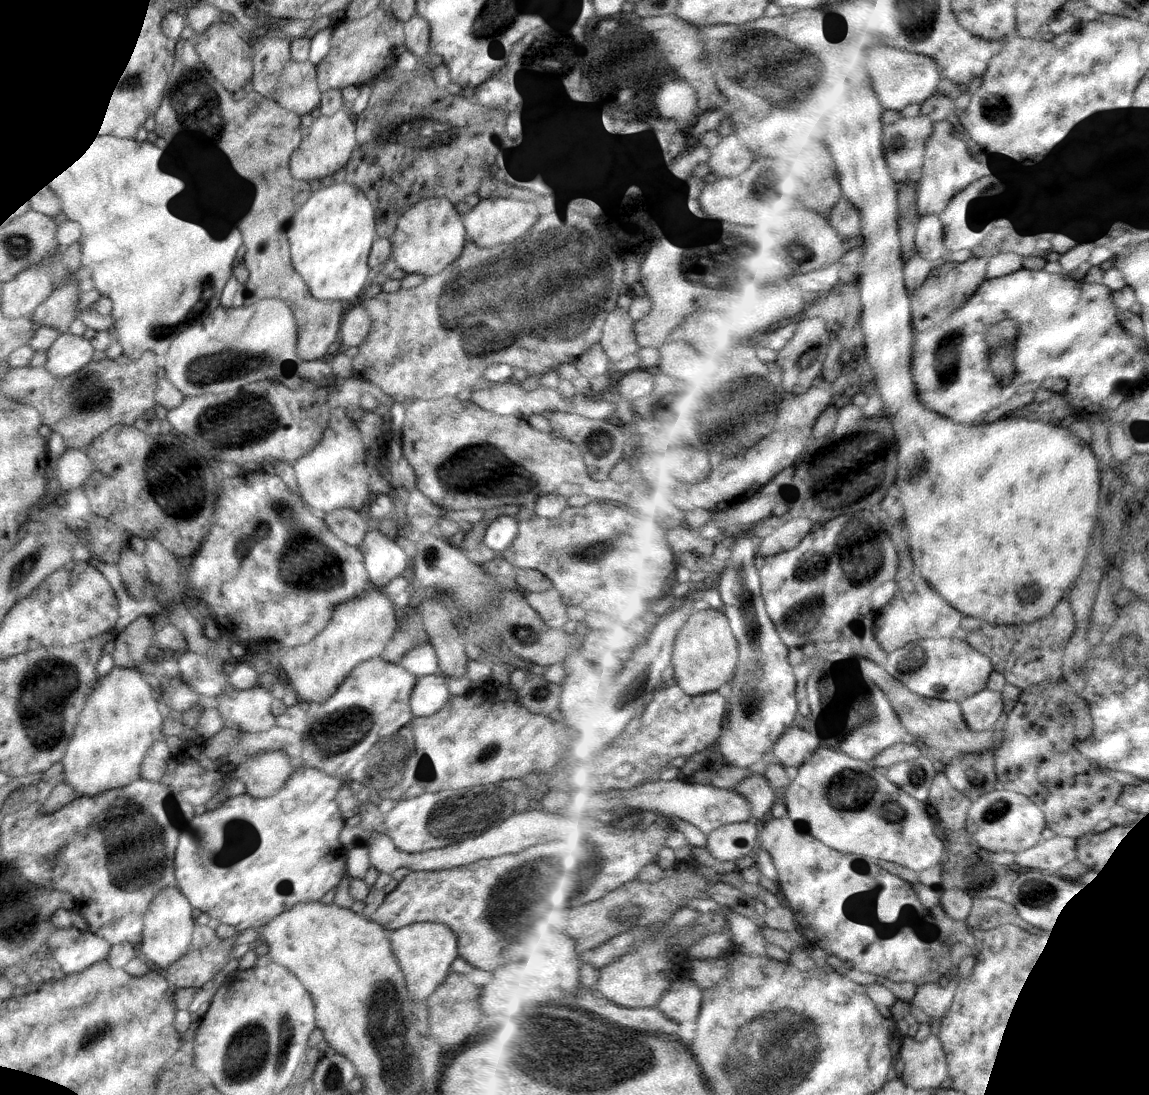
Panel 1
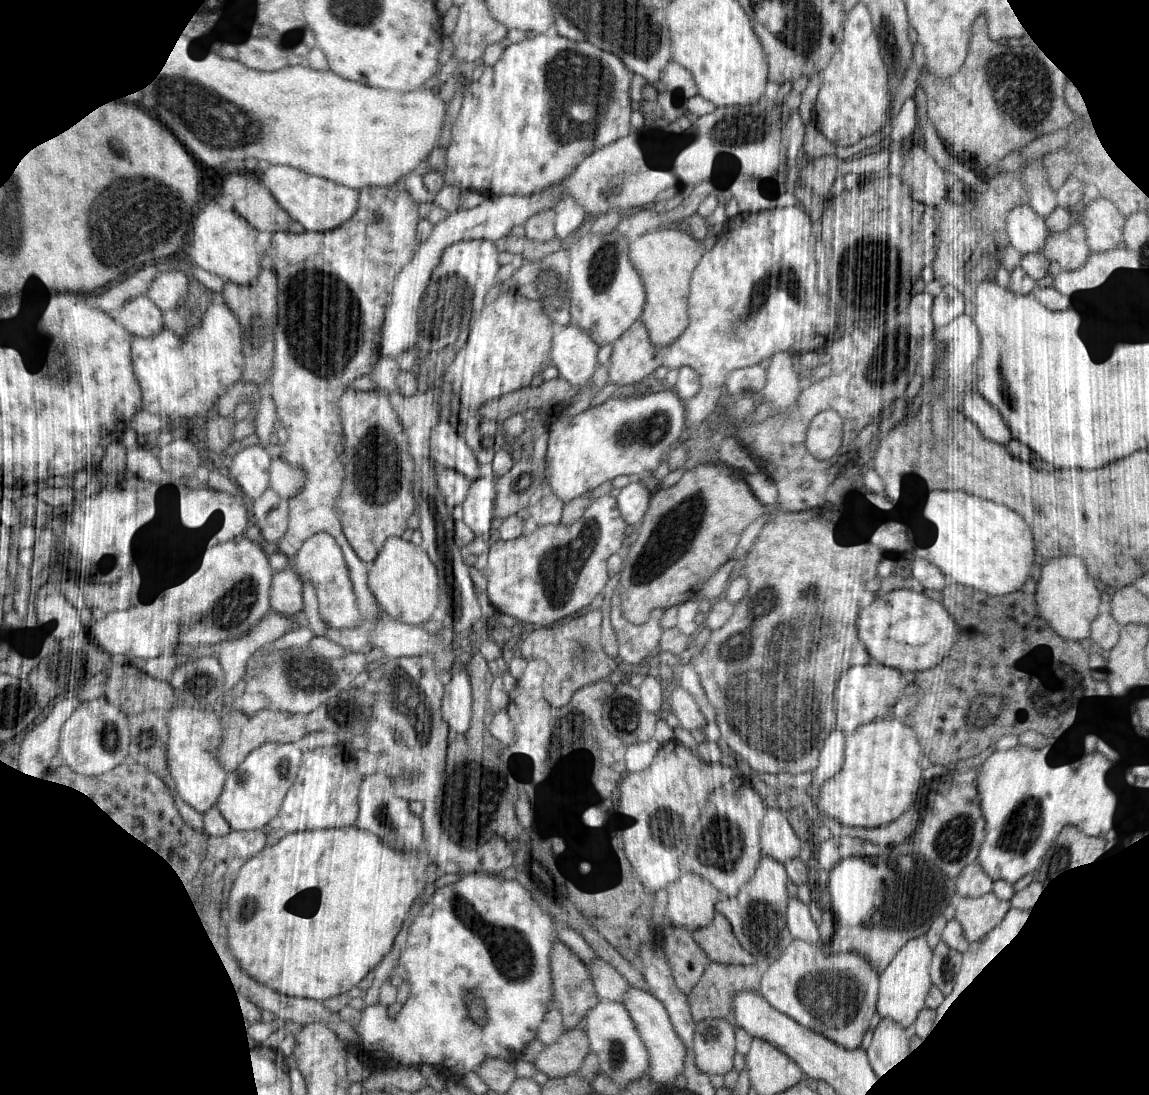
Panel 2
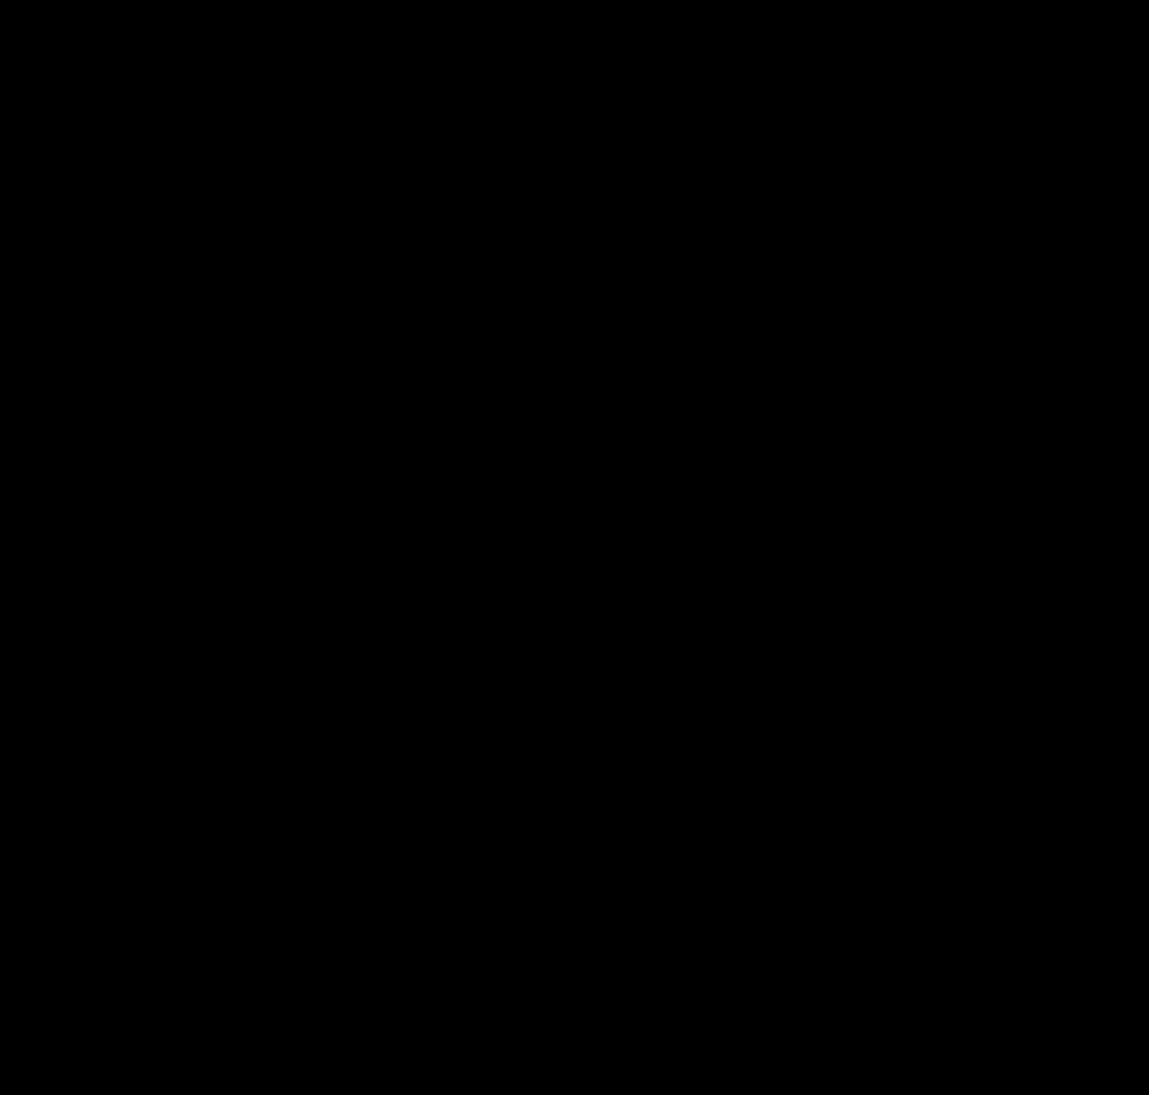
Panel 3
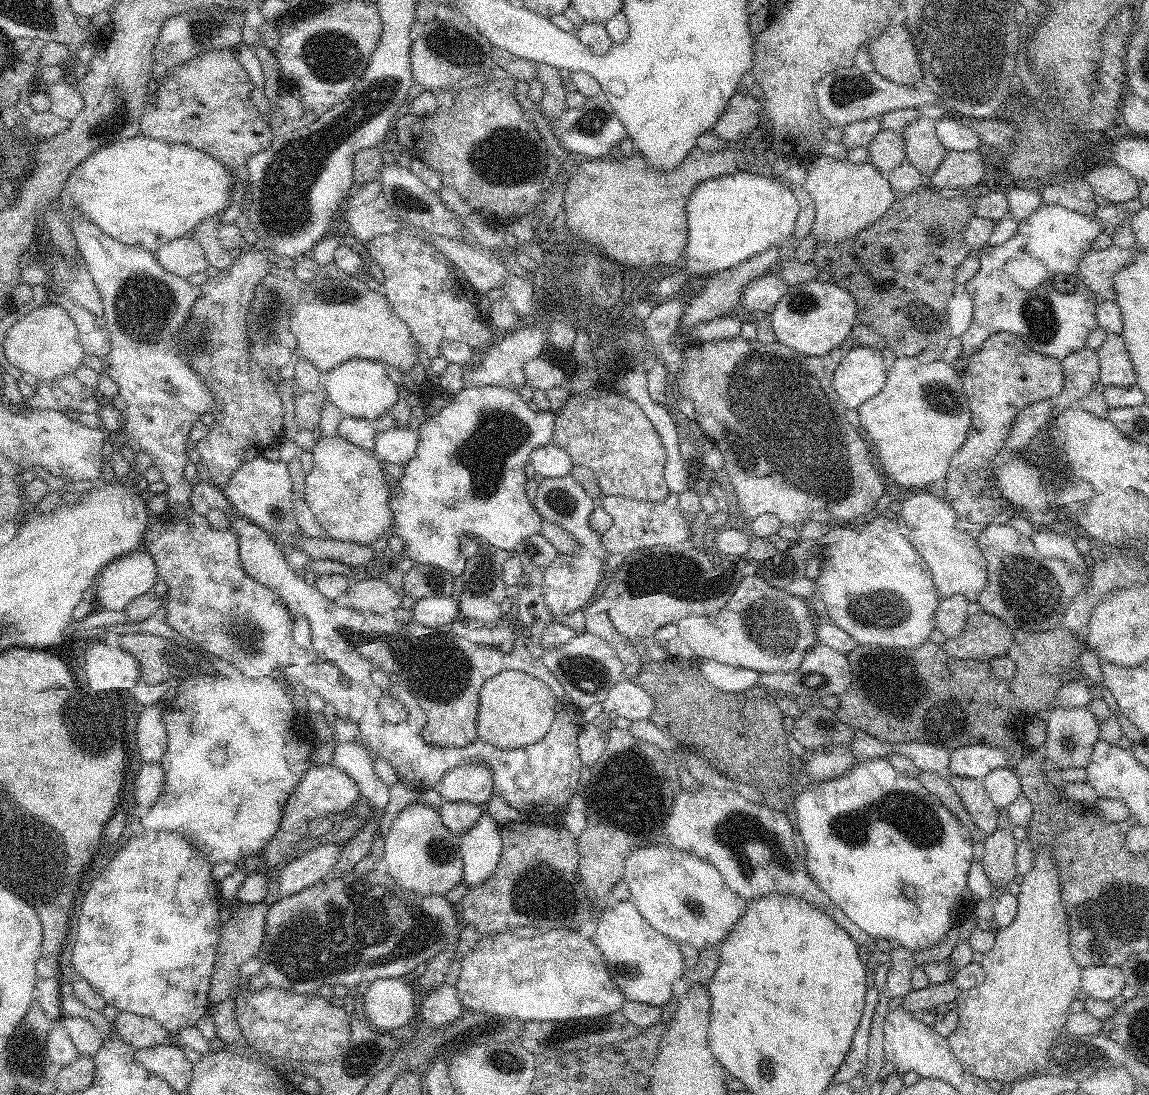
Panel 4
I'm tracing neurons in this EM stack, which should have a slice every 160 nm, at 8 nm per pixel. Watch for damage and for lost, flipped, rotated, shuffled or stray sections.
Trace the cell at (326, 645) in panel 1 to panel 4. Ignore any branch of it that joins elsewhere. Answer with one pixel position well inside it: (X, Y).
(338, 320)

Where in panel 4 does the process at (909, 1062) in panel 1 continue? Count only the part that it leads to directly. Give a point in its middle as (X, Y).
(170, 1060)

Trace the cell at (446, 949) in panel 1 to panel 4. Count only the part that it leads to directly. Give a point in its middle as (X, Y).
(122, 583)

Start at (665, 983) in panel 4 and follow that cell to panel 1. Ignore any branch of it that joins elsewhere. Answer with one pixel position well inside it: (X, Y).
(952, 669)

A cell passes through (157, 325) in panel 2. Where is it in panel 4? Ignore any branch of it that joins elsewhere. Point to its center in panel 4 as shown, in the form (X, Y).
(152, 784)

